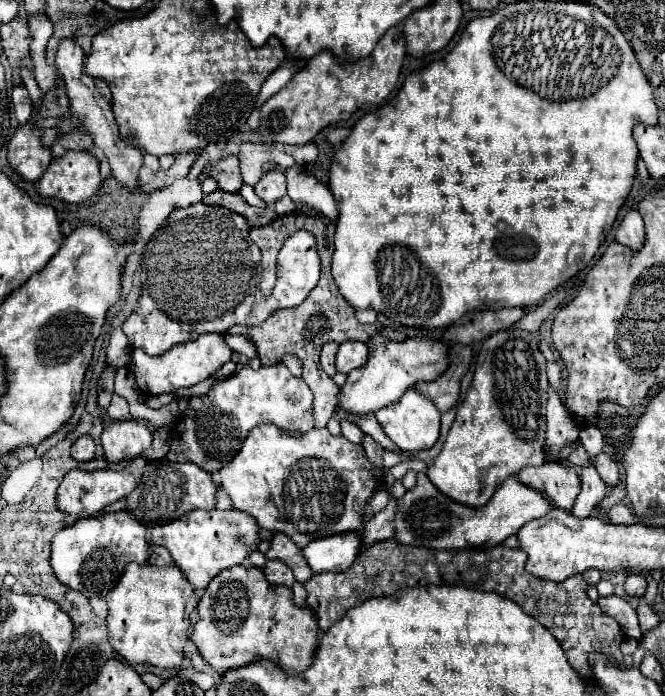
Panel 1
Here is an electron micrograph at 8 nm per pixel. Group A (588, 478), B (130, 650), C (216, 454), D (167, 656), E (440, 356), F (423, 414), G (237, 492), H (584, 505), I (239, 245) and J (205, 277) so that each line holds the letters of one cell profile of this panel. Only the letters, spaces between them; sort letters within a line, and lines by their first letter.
A H
B D
C
E
F
G
I J

